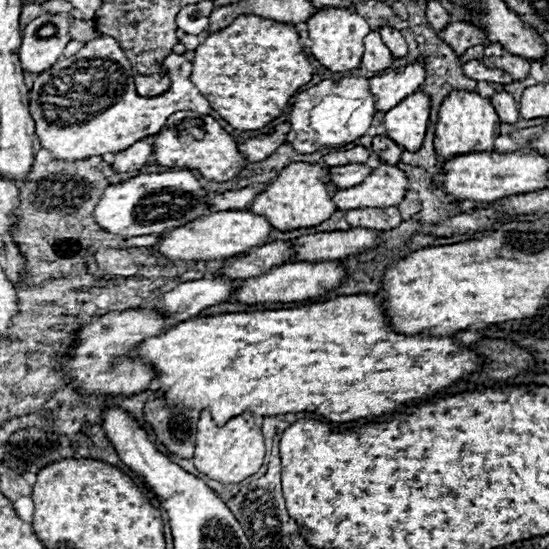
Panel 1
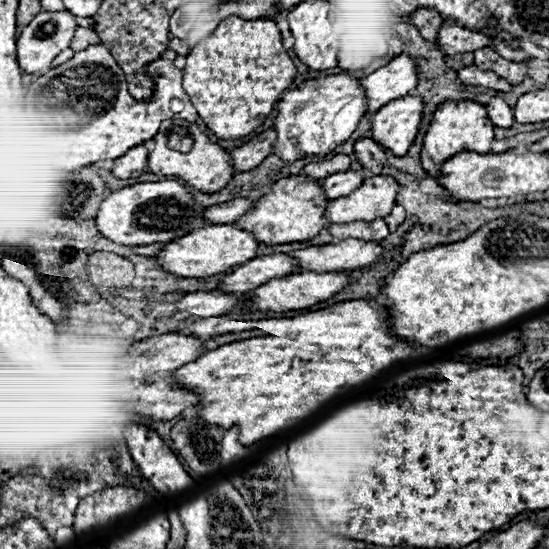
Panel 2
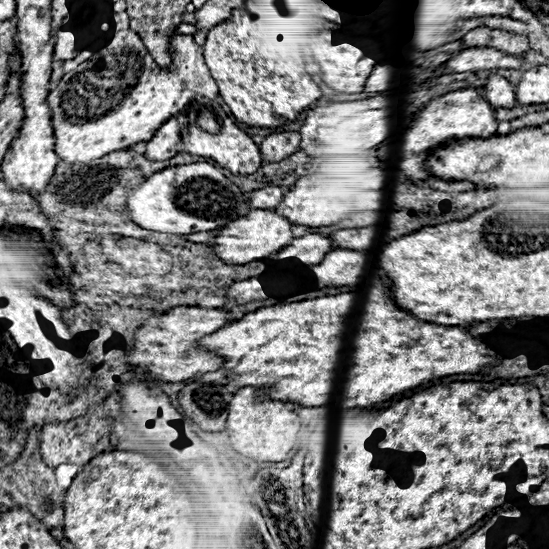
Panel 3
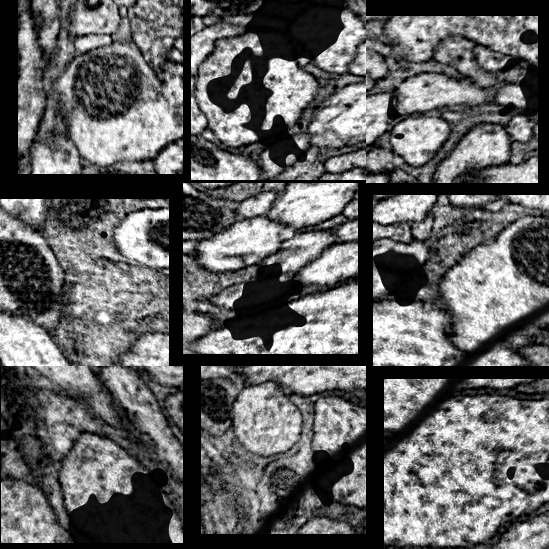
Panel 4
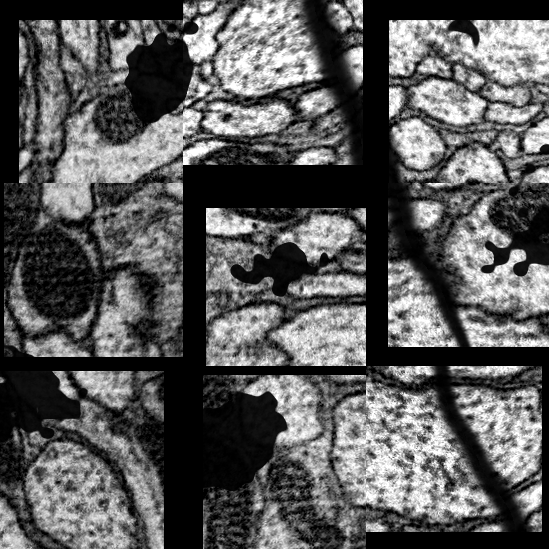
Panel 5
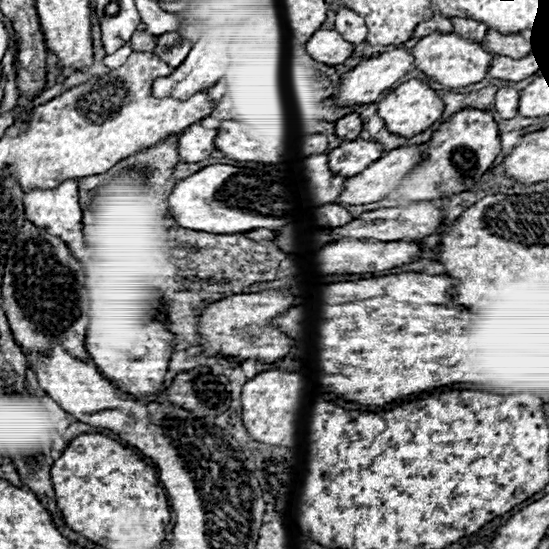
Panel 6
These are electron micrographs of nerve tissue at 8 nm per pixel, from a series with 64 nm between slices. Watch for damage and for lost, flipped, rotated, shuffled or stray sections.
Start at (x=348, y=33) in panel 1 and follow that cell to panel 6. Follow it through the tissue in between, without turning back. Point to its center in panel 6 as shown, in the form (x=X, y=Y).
(x=302, y=7)

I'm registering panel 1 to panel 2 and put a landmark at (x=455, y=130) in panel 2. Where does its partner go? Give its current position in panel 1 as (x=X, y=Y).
(x=466, y=126)

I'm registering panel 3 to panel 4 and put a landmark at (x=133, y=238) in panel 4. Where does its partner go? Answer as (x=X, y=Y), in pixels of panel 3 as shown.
(x=162, y=205)

